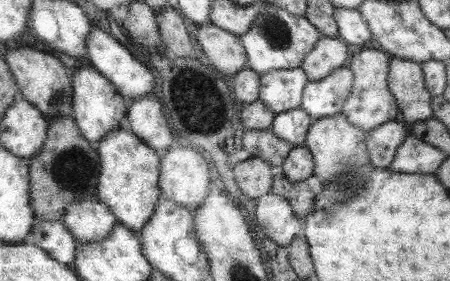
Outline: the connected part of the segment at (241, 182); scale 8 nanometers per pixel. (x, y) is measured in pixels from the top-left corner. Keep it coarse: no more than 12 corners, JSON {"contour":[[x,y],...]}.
{"contour":[[261,158],[233,165],[234,183],[247,198],[272,190],[273,167]]}

